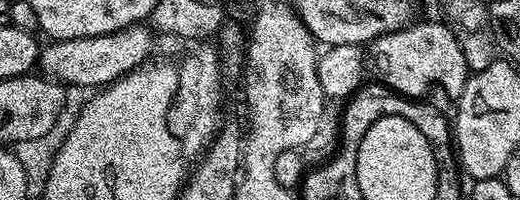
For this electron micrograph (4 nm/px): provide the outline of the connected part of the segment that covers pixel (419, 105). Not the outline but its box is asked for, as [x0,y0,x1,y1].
[330,81,456,169]

